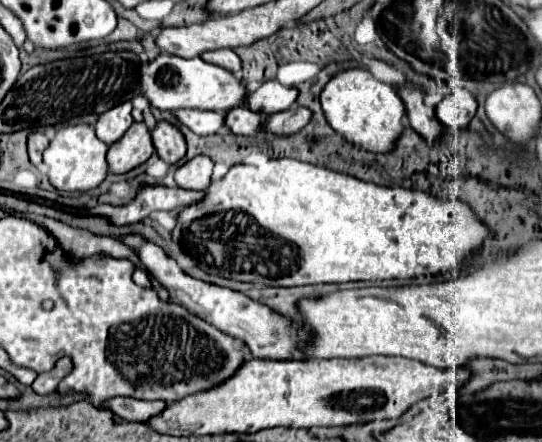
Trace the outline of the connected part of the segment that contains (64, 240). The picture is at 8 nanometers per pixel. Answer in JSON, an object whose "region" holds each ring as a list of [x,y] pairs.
{"region":[[[22,215],[22,217],[36,219],[38,223],[46,225],[50,229],[50,233],[54,235],[54,239],[58,241],[58,245],[72,257],[104,255],[104,257],[114,257],[114,259],[128,259],[136,267],[140,267],[148,273],[148,269],[140,263],[140,257],[134,253],[134,249],[126,247],[122,241],[98,237],[98,235],[92,235],[84,229],[74,229],[74,227],[68,227],[66,223],[60,223],[60,221],[48,219],[48,217],[40,217],[40,215]]]}

